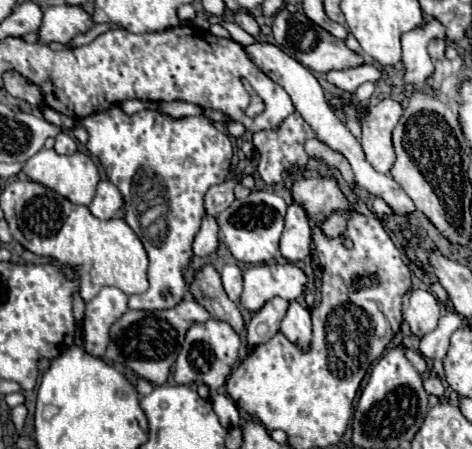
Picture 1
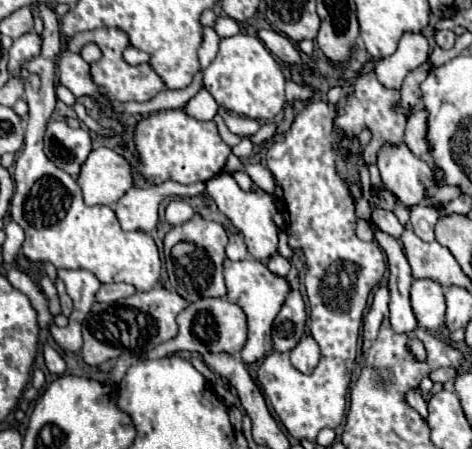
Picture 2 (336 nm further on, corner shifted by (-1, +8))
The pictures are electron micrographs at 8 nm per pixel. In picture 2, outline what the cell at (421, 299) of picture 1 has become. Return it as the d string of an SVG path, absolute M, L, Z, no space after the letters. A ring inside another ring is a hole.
M415 280L411 288L411 306L421 328L437 330L445 318L443 286L433 280Z

